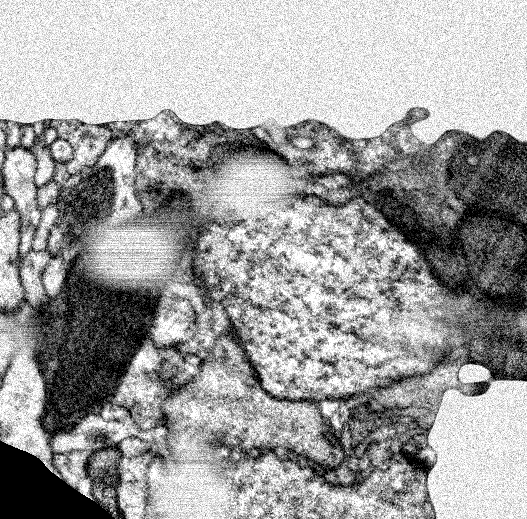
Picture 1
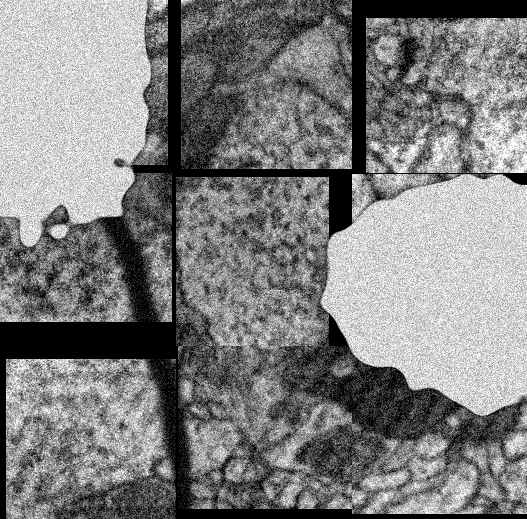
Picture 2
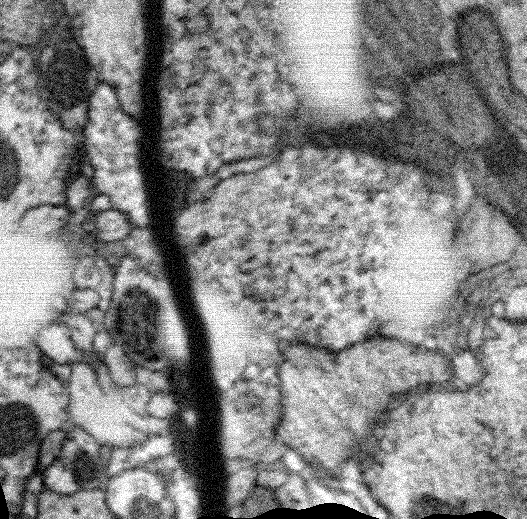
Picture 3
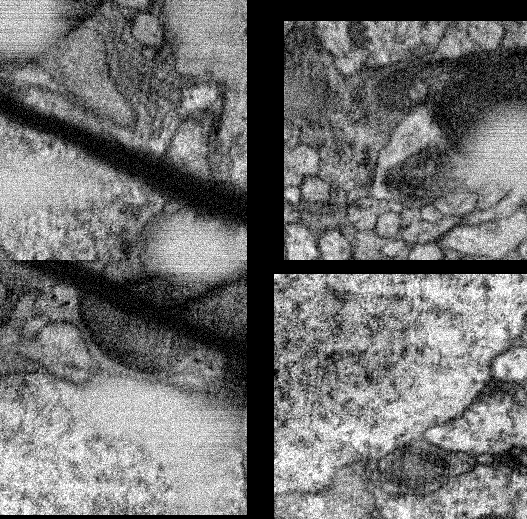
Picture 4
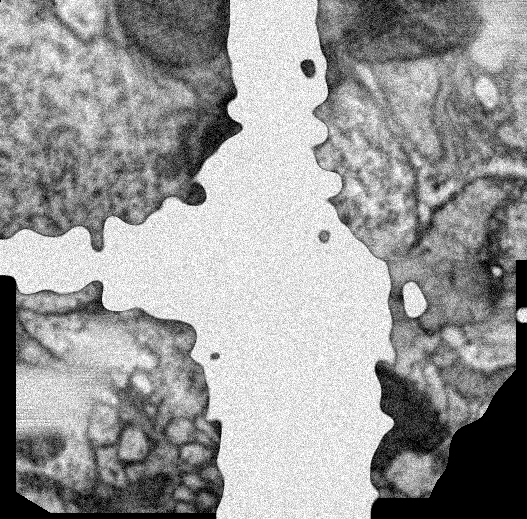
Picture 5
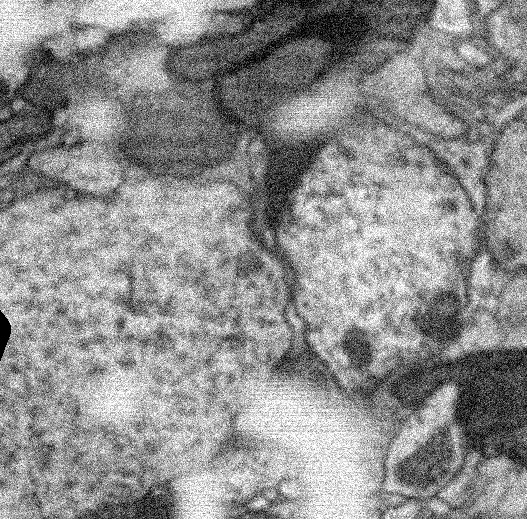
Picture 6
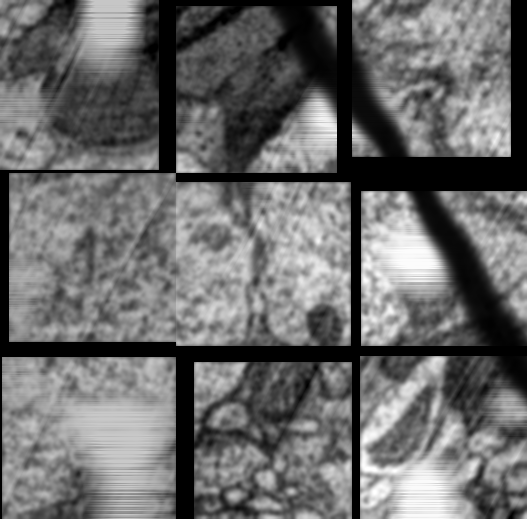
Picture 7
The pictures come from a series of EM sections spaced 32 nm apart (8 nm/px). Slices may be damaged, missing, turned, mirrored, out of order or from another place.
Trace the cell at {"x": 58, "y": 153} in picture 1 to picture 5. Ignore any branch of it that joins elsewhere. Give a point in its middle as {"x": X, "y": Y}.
{"x": 192, "y": 454}

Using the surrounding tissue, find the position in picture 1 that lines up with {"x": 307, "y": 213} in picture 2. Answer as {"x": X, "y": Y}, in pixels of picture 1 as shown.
{"x": 305, "y": 331}

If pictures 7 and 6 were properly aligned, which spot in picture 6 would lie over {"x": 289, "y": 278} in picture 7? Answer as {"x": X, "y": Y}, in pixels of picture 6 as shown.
{"x": 326, "y": 300}

